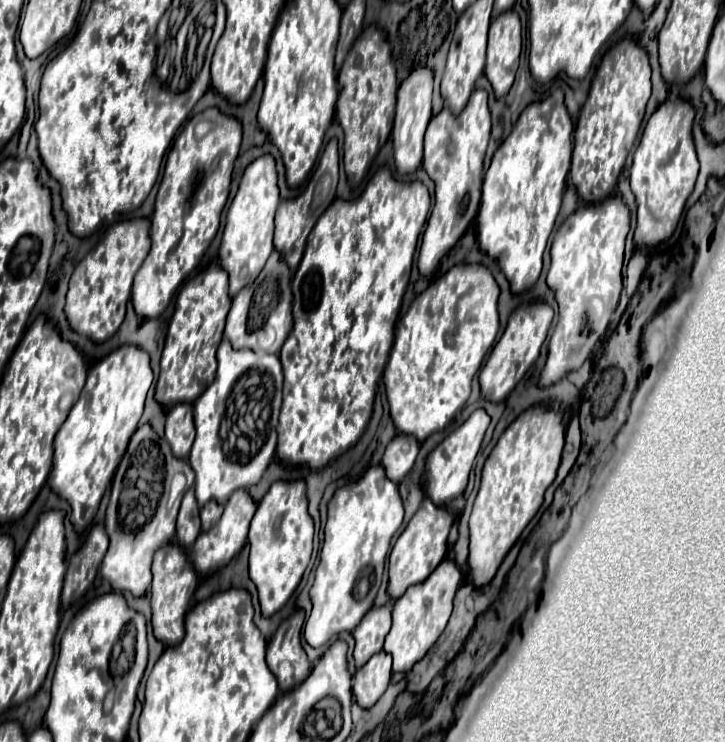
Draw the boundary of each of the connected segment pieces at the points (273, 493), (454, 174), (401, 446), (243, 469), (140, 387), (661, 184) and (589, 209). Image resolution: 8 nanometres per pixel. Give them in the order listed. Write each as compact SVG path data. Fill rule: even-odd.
M275 482L257 504L249 528L249 576L257 586L261 612L271 616L295 592L313 552L313 518L307 512L305 482Z
M483 88L473 90L467 106L459 116L453 116L447 106L431 118L425 132L425 156L423 168L435 182L435 206L429 214L427 228L423 232L417 268L423 276L431 276L441 260L463 232L473 222L483 182L483 158L491 134L491 112L487 106L487 92Z
M397 434L385 448L381 462L387 472L387 478L399 484L405 478L405 474L413 468L417 452L419 452L419 442L413 436Z
M227 338L221 340L217 350L217 376L193 404L197 436L189 454L189 464L195 472L195 496L199 506L207 500L221 500L221 504L225 504L237 488L257 484L275 455L275 426L279 422L283 386L278 353L259 358L251 350L233 350ZM271 384L275 388L271 388ZM231 396L233 426L223 426Z
M131 344L119 346L89 370L79 400L69 410L69 416L55 436L49 486L61 498L69 500L73 508L71 522L77 532L83 532L91 524L101 496L111 484L127 442L139 424L151 382L153 372L149 366L149 354Z
M675 98L661 102L643 130L641 142L633 154L633 166L629 178L631 190L637 200L637 228L635 228L637 246L651 248L667 240L681 218L685 200L693 192L699 172L699 162L691 134L693 120L695 120L693 104L689 100Z
M617 194L605 198L603 202L577 208L555 232L547 284L555 290L559 322L549 340L549 358L541 374L541 386L549 386L561 380L567 372L577 370L593 352L595 344L603 338L609 316L617 308L623 288L621 268L629 220L631 212Z

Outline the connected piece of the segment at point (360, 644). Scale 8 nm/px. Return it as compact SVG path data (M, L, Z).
M387 600L383 606L373 606L365 616L363 622L353 630L355 638L355 666L361 668L373 654L381 652L383 640L391 628L391 606L393 600Z

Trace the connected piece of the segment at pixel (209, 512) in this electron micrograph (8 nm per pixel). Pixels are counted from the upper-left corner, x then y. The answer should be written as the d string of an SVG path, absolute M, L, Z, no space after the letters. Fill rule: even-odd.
M207 502L207 506L201 508L201 524L203 530L209 530L223 514L223 506L219 506L219 502Z

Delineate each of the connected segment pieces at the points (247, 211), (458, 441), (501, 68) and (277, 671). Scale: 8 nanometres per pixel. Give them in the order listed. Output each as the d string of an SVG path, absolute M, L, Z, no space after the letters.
M263 154L245 168L239 182L239 190L227 210L227 224L219 248L219 260L221 268L225 268L229 274L231 296L235 296L245 284L249 284L259 274L265 260L269 258L273 250L273 216L279 200L281 196L277 188L275 160L271 154Z
M479 408L475 410L457 430L453 430L429 456L427 456L427 466L425 466L425 478L427 478L427 498L431 502L435 502L437 506L457 498L459 494L465 492L465 486L467 486L467 480L469 480L469 472L471 472L471 466L475 462L475 456L481 448L481 442L483 442L483 436L485 436L485 430L489 426L489 414Z
M505 12L493 18L489 26L489 44L487 44L487 64L485 76L489 78L497 98L503 98L519 66L521 54L521 22L515 12Z
M297 610L279 624L267 642L267 666L275 674L281 692L299 686L311 672L311 662L301 646L303 620L303 610Z

